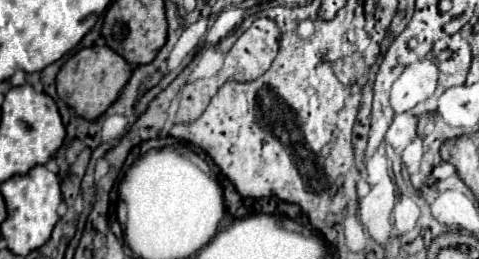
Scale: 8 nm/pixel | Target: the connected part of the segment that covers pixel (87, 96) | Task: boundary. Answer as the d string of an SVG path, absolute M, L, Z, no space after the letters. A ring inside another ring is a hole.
M92 47L78 51L62 65L56 77L56 89L58 89L58 97L66 105L70 105L80 117L88 121L96 121L108 111L112 103L116 103L118 95L122 93L130 77L132 77L132 67L126 59L110 51L108 47Z

